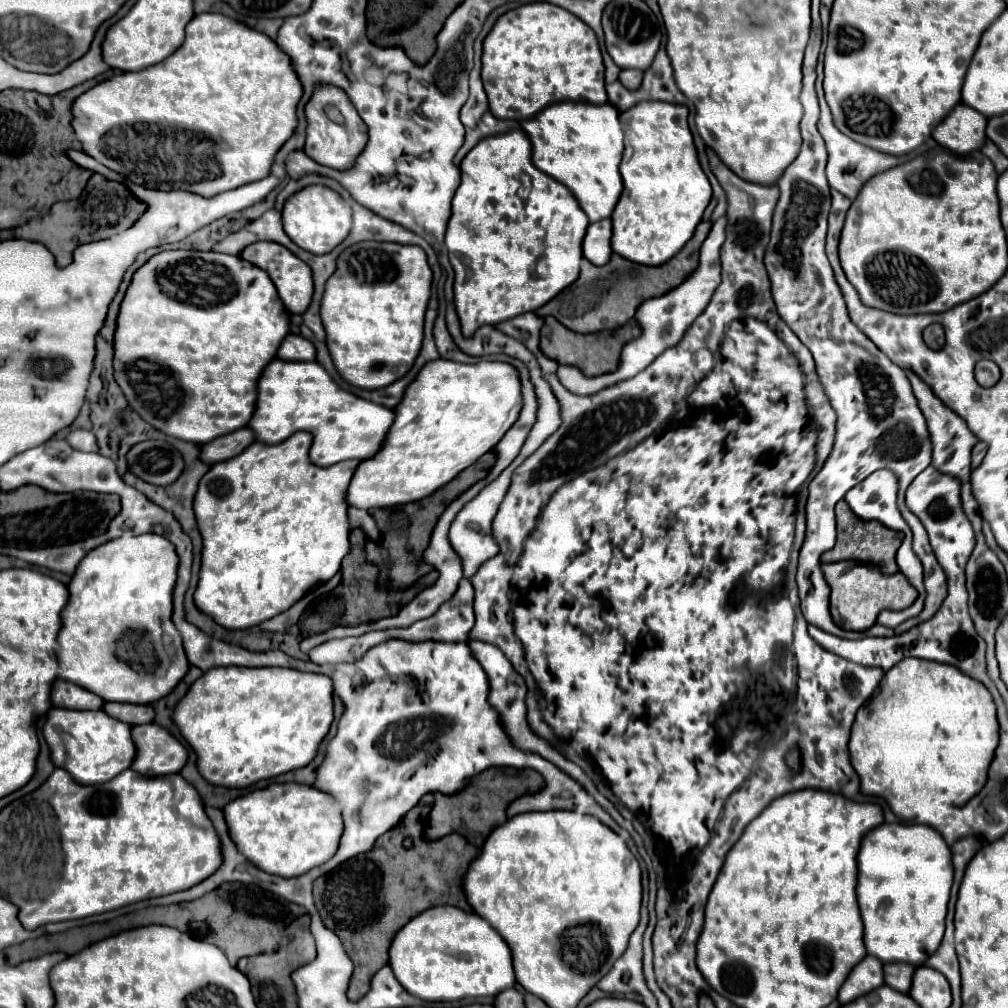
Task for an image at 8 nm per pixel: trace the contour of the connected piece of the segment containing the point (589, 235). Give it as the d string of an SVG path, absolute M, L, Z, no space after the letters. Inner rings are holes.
M600 220L588 226L588 232L584 236L584 256L594 264L594 266L604 266L610 256L610 236L612 236L612 220Z

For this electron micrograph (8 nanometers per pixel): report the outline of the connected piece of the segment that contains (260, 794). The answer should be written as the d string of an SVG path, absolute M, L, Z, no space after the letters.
M288 782L288 784L270 784L264 790L254 790L246 796L236 798L224 808L226 822L230 828L230 836L236 842L238 850L254 862L260 870L268 874L276 874L282 878L296 878L312 868L328 862L332 854L336 854L338 844L340 844L340 834L344 832L344 820L340 814L340 808L336 800L308 784L298 784L298 782Z

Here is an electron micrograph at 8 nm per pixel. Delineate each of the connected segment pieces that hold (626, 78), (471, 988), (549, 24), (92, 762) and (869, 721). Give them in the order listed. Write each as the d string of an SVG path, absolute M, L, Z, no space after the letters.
M622 70L618 80L628 88L628 90L636 90L642 82L642 72L640 70Z
M436 906L424 910L412 918L394 938L390 946L390 966L400 980L400 984L414 996L428 1002L442 1000L460 1000L460 998L478 998L478 996L496 996L502 990L508 990L516 984L512 952L504 938L478 914L464 912L454 906Z
M532 2L514 8L496 20L494 28L484 40L482 82L490 100L490 112L496 114L496 118L504 120L528 120L536 116L544 106L550 106L560 100L576 100L590 104L606 102L604 64L594 30L590 30L580 18L576 18L568 10L548 2Z
M52 708L44 726L44 738L52 752L52 762L68 770L80 784L104 784L116 778L124 768L128 770L136 758L132 740L132 726L108 716L104 710L68 710Z
M906 658L884 674L874 694L858 710L850 738L852 766L860 776L862 792L886 798L901 822L924 824L932 818L934 824L944 826L953 808L964 806L988 780L988 766L1000 742L998 728L992 694L978 680L950 664Z

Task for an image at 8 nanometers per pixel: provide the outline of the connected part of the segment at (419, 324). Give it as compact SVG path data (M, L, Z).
M360 242L342 252L338 268L326 282L320 316L326 328L326 344L336 370L354 386L376 390L390 386L412 368L424 340L424 312L430 300L432 270L420 246L398 246L390 242Z

